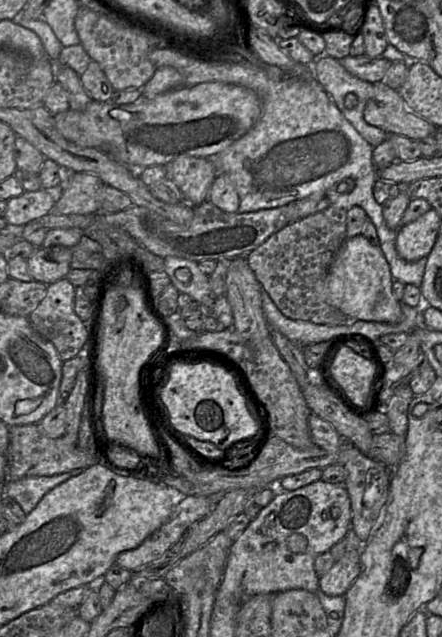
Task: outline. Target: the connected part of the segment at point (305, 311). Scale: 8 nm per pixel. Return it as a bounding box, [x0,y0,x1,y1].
[246,206,358,326]

